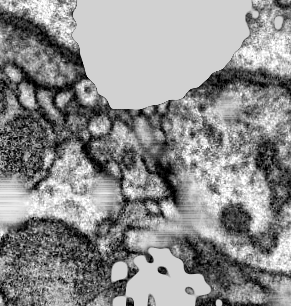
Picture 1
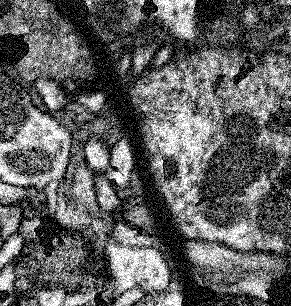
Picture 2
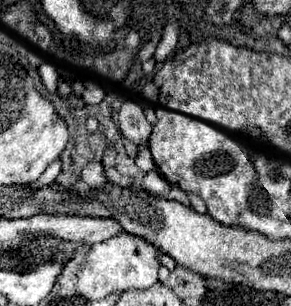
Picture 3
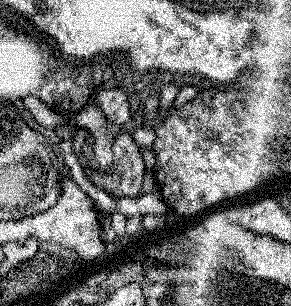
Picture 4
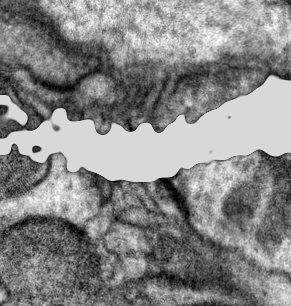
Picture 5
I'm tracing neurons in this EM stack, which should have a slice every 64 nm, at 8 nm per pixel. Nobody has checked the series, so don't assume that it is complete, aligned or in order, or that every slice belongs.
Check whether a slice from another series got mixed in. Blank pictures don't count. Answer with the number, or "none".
none

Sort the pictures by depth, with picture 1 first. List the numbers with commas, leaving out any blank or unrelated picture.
1, 5, 4, 2, 3

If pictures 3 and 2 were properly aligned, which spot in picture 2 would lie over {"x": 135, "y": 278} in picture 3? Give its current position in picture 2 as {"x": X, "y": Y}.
{"x": 147, "y": 280}

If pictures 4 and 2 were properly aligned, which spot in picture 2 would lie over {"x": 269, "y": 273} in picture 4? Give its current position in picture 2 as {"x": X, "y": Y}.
{"x": 250, "y": 292}

